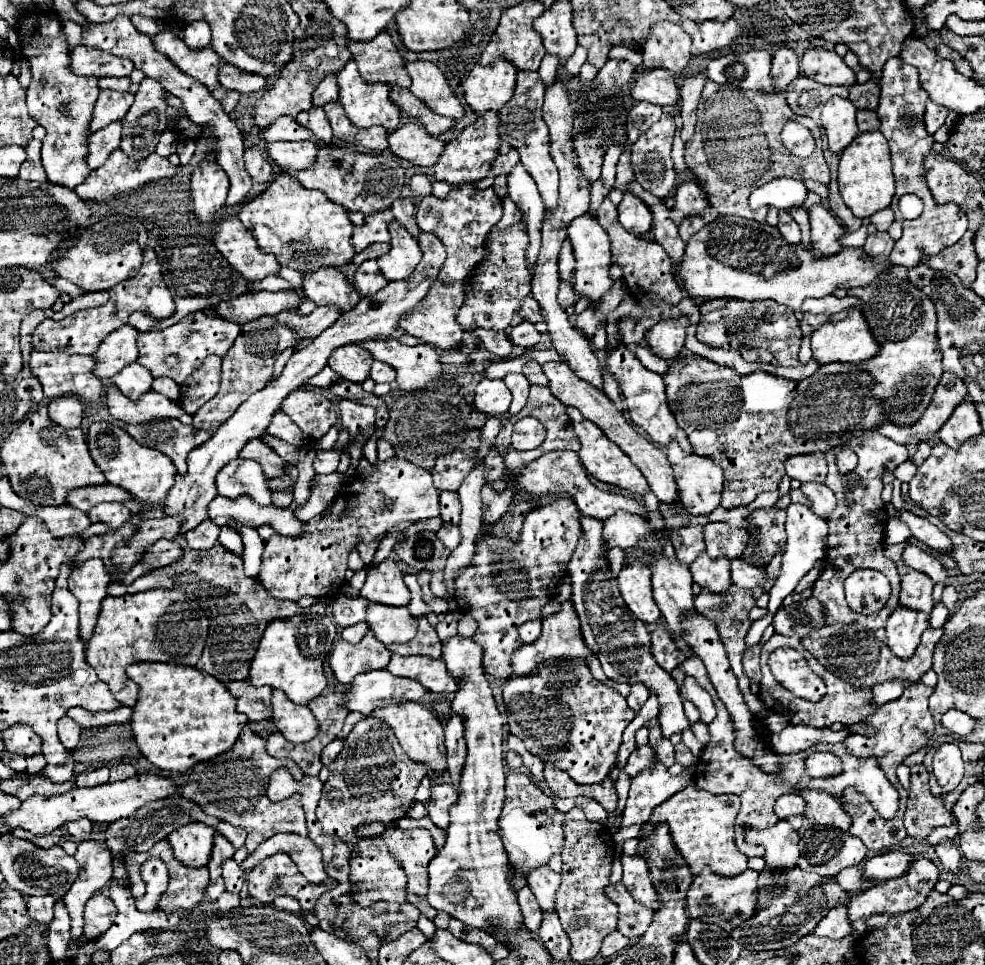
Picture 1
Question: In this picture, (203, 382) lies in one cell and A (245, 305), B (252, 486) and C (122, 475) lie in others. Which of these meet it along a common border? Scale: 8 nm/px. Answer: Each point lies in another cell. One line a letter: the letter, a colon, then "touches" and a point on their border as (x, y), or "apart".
A: apart
B: apart
C: apart

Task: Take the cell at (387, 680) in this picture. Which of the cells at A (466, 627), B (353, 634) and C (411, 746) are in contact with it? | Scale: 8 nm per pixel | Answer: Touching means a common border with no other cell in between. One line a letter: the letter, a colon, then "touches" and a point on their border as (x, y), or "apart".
A: apart
B: apart
C: touches (394, 702)

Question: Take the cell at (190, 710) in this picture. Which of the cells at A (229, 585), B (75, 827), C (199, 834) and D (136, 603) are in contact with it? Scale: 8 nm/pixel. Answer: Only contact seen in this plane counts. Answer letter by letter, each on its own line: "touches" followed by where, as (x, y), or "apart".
A: touches (211, 675)
B: apart
C: apart
D: touches (150, 661)

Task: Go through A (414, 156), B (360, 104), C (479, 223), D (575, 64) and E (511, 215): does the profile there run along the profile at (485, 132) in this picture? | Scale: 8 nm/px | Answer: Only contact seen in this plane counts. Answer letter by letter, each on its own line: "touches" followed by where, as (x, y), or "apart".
A: touches (440, 155)
B: apart
C: touches (462, 185)
D: apart
E: apart

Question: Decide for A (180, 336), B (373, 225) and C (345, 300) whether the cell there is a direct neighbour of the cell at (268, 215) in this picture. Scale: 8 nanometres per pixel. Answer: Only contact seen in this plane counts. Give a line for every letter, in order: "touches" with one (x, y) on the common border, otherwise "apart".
A: apart
B: touches (352, 241)
C: touches (321, 267)

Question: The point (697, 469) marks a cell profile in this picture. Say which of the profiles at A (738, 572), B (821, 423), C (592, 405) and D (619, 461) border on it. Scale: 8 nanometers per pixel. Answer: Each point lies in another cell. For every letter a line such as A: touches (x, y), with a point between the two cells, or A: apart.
A: apart
B: touches (718, 466)
C: touches (672, 472)
D: apart

